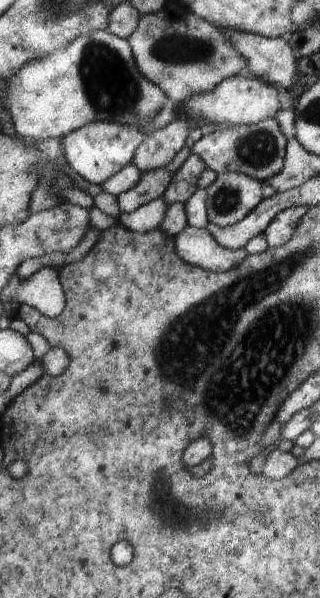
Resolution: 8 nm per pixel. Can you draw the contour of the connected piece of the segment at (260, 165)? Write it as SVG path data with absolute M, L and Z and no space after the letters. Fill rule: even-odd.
M271 117L259 124L235 126L223 131L208 133L193 152L205 159L209 168L217 173L246 173L255 179L267 181L279 175L286 166L286 155L290 138L283 133L277 119Z

